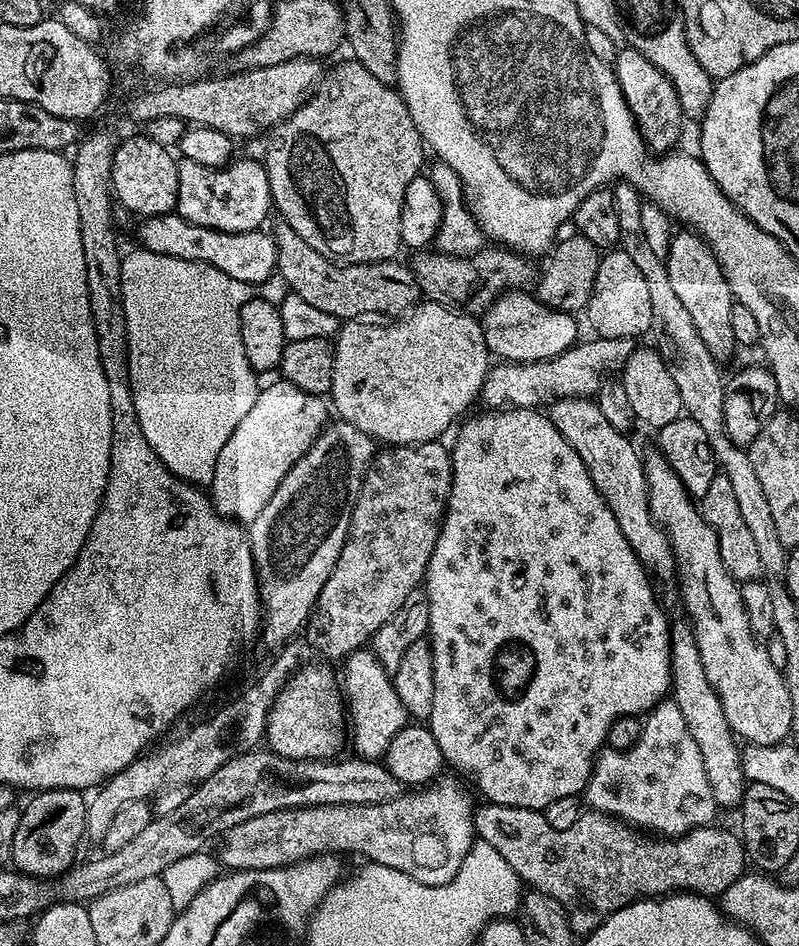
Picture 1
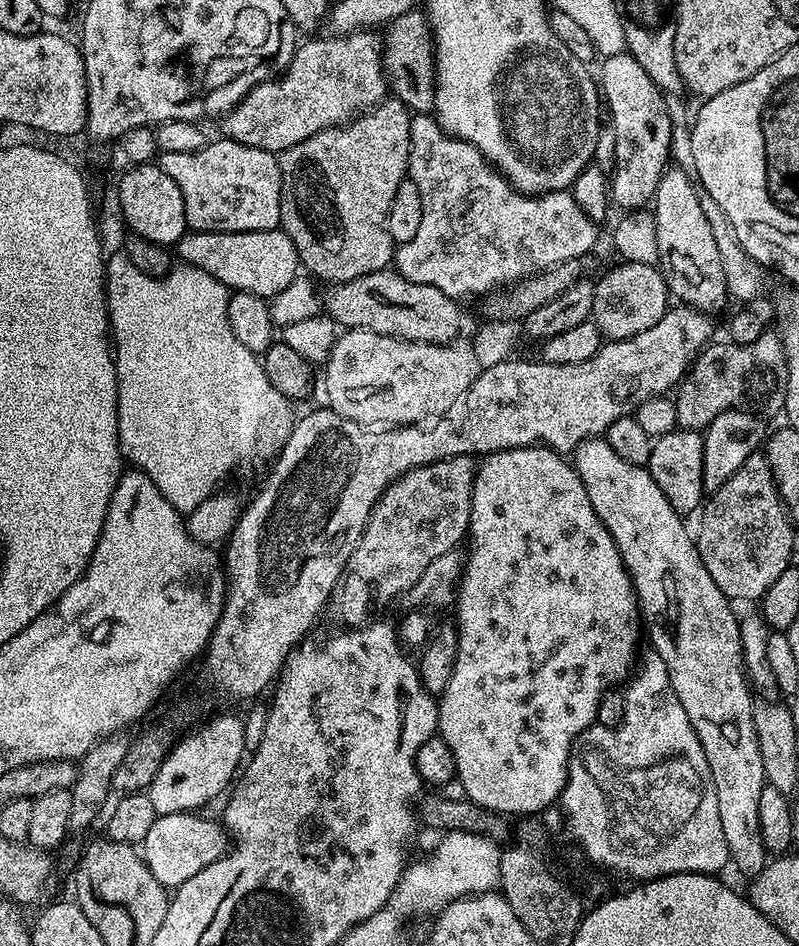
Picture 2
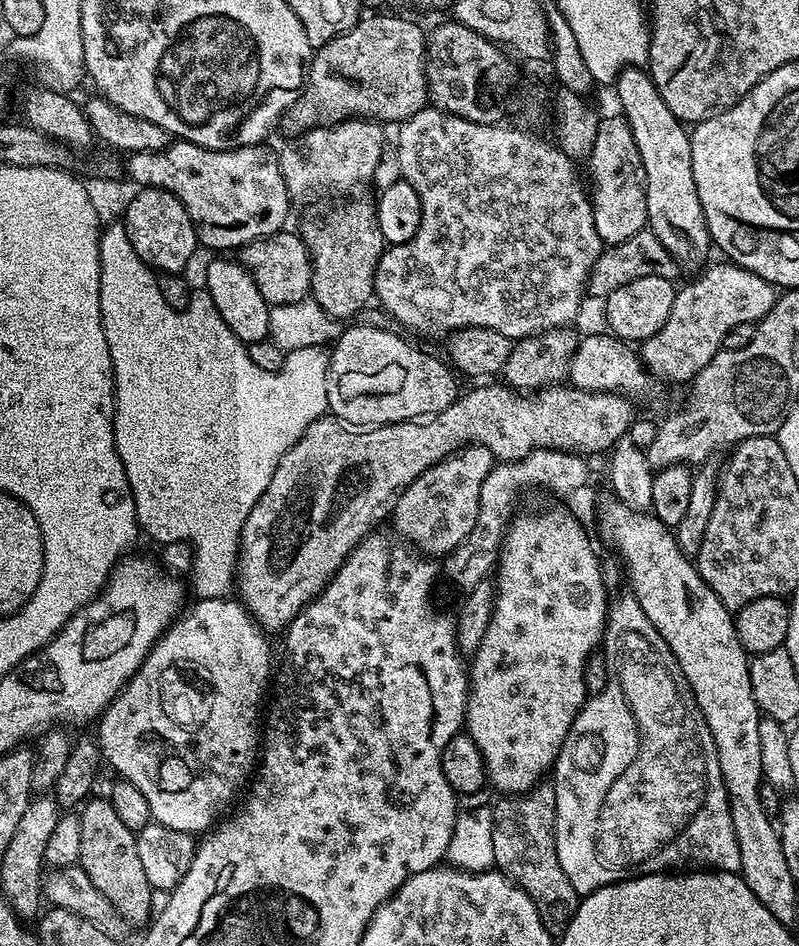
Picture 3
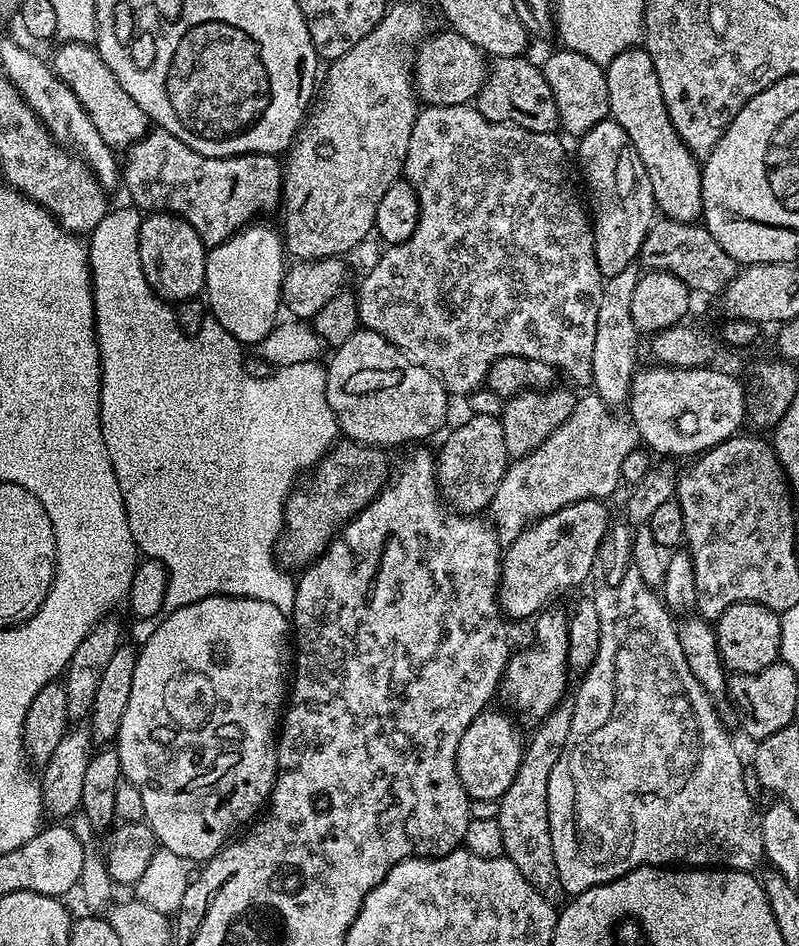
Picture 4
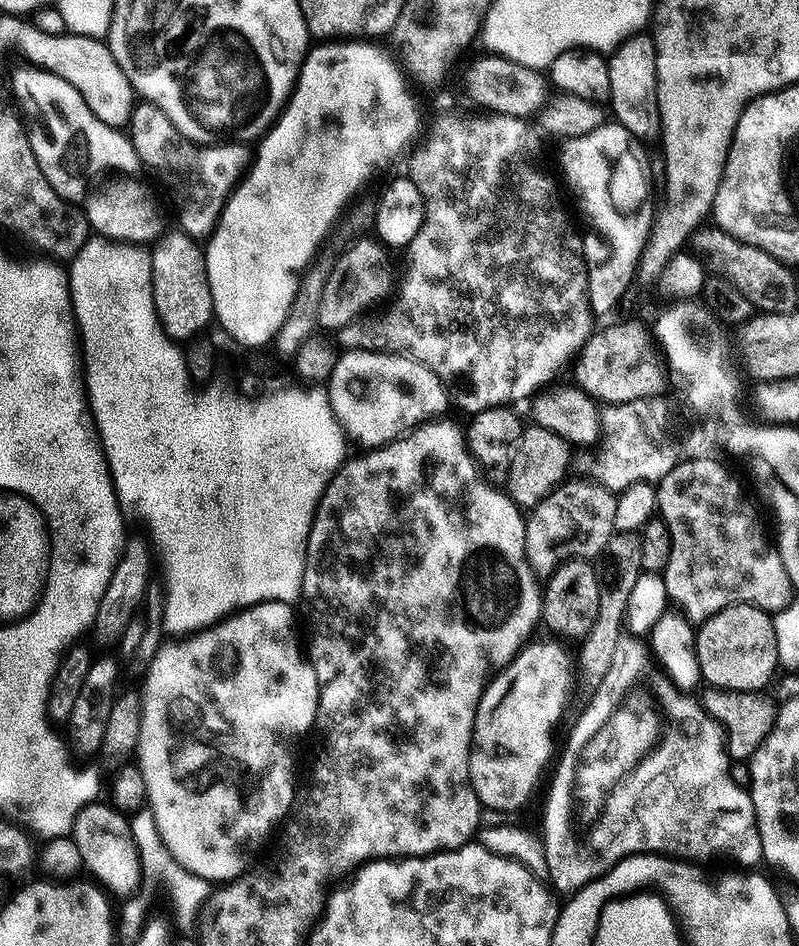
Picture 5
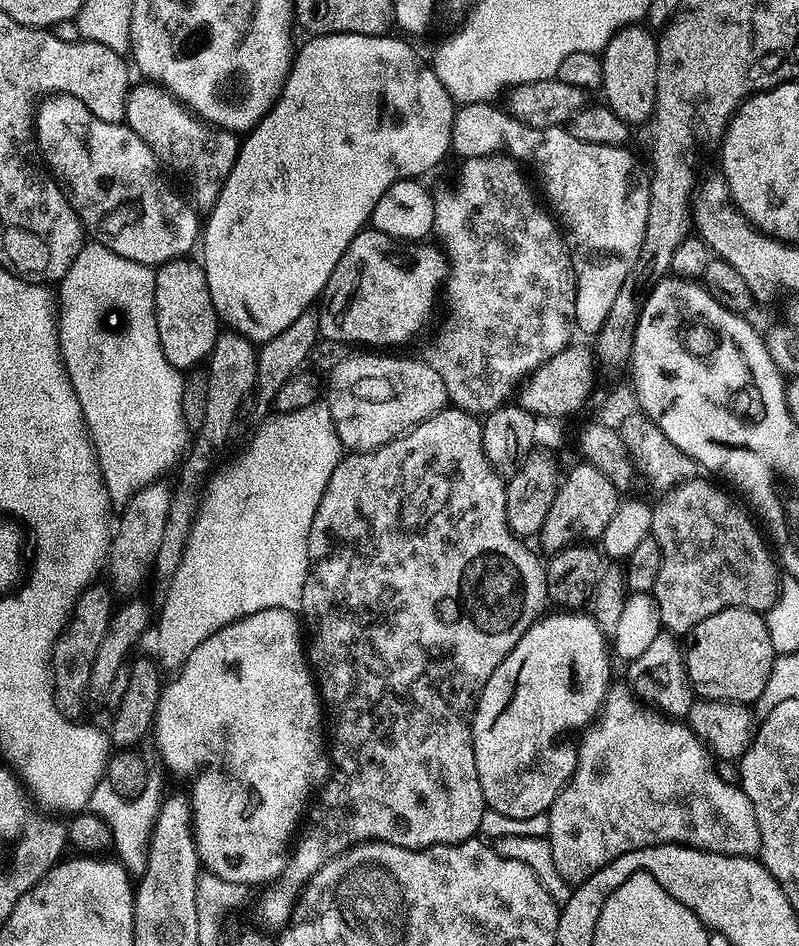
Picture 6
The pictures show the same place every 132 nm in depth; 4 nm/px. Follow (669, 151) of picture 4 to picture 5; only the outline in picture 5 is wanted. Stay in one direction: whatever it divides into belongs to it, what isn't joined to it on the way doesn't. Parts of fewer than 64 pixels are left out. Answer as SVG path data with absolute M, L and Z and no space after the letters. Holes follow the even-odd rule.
M637 34L621 44L607 57L609 97L615 123L622 125L641 142L655 141L660 134L660 111L656 93L656 47L651 35Z

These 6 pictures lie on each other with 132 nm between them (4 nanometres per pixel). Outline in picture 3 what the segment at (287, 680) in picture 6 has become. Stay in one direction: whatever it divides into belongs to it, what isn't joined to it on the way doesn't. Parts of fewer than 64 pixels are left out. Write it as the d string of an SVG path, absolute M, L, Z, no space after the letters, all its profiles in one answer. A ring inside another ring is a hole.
M219 596L209 600L197 599L195 603L196 605L193 608L191 605L187 611L172 621L169 628L160 635L155 646L146 654L146 658L139 670L128 679L128 685L104 709L98 720L98 725L100 724L98 743L100 755L106 761L107 767L109 764L117 772L115 774L117 777L134 782L134 786L138 786L138 790L142 790L142 795L146 798L147 804L150 805L150 814L155 823L166 826L170 830L204 834L221 819L222 813L220 811L236 795L238 795L237 797L241 795L242 789L249 783L250 777L257 767L258 749L262 744L262 705L265 703L264 687L267 684L269 687L270 673L273 671L273 668L272 648L268 645L269 637L264 629L257 624L252 613L240 603L239 599Z

